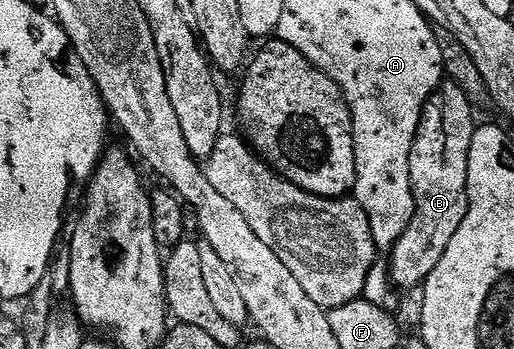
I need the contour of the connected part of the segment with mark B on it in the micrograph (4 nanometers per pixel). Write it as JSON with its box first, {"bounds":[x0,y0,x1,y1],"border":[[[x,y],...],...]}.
{"bounds":[387,80,475,287],"border":[[[448,80],[442,81],[423,108],[409,157],[409,175],[413,193],[411,224],[407,224],[403,236],[399,236],[399,240],[393,245],[391,251],[393,259],[387,263],[394,287],[420,287],[425,279],[431,276],[431,272],[435,272],[435,264],[439,264],[439,260],[443,260],[443,252],[447,252],[447,244],[451,244],[451,236],[455,236],[455,232],[459,232],[459,224],[463,224],[463,220],[467,216],[469,207],[467,160],[471,156],[471,140],[475,129],[473,113],[475,113],[475,107],[472,102],[467,100],[463,88],[459,88]]]}

